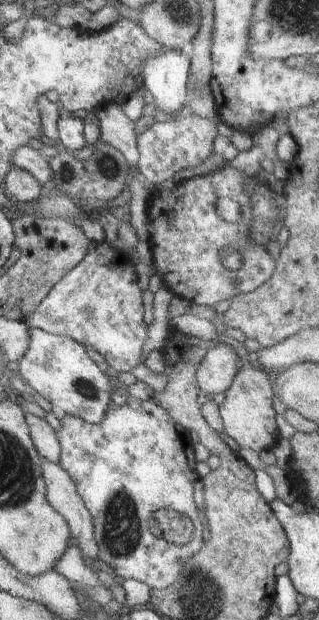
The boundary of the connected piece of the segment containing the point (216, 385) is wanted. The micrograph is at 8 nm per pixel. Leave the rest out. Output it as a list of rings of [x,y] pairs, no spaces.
[[[217,341],[210,347],[196,371],[199,391],[223,393],[231,385],[241,360],[229,344]]]

